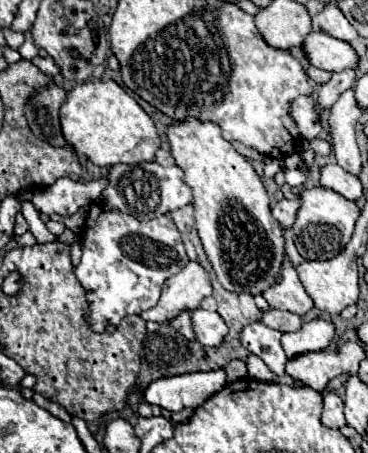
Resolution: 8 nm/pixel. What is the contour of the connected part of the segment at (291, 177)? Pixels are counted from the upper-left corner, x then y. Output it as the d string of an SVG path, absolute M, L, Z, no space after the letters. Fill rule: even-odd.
M302 169L286 171L286 183L290 187L302 187L306 183L306 177L308 177L308 171L302 171Z

